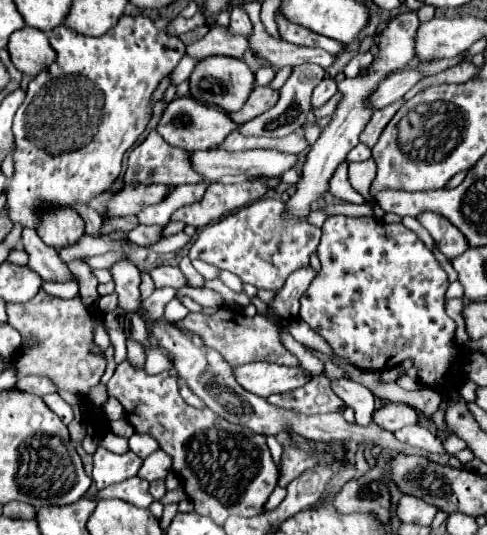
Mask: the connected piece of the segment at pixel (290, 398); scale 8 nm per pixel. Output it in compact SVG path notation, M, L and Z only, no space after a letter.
M318 375L300 387L284 395L270 395L268 403L280 409L296 411L298 415L320 415L320 413L338 413L344 407L344 401L330 389L330 379Z

